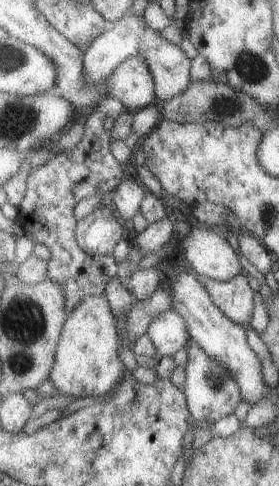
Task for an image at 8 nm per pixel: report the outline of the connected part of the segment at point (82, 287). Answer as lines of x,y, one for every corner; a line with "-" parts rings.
114,97
104,99
86,120
86,133
84,139
73,147
58,154
51,160
46,161
38,169
30,169
26,179
26,189
22,201
18,206
19,213
17,215
18,221
22,223
24,231
26,231
26,238
33,242
39,242
51,251
51,256
48,260
49,274
47,279
52,279
54,283
62,283
62,287
66,289
66,303
69,304
68,314
71,314
74,309
81,305
86,298
92,295
102,295
106,293
106,287
109,286
110,281
118,275
118,261
114,255
90,255
77,240
77,225
76,215
74,209
76,205
86,197
92,195
104,195
107,189
116,189
124,180
124,169
120,165
120,161
114,157
112,153
111,132
104,129
104,119
106,119
106,109
104,105
112,105
116,100

